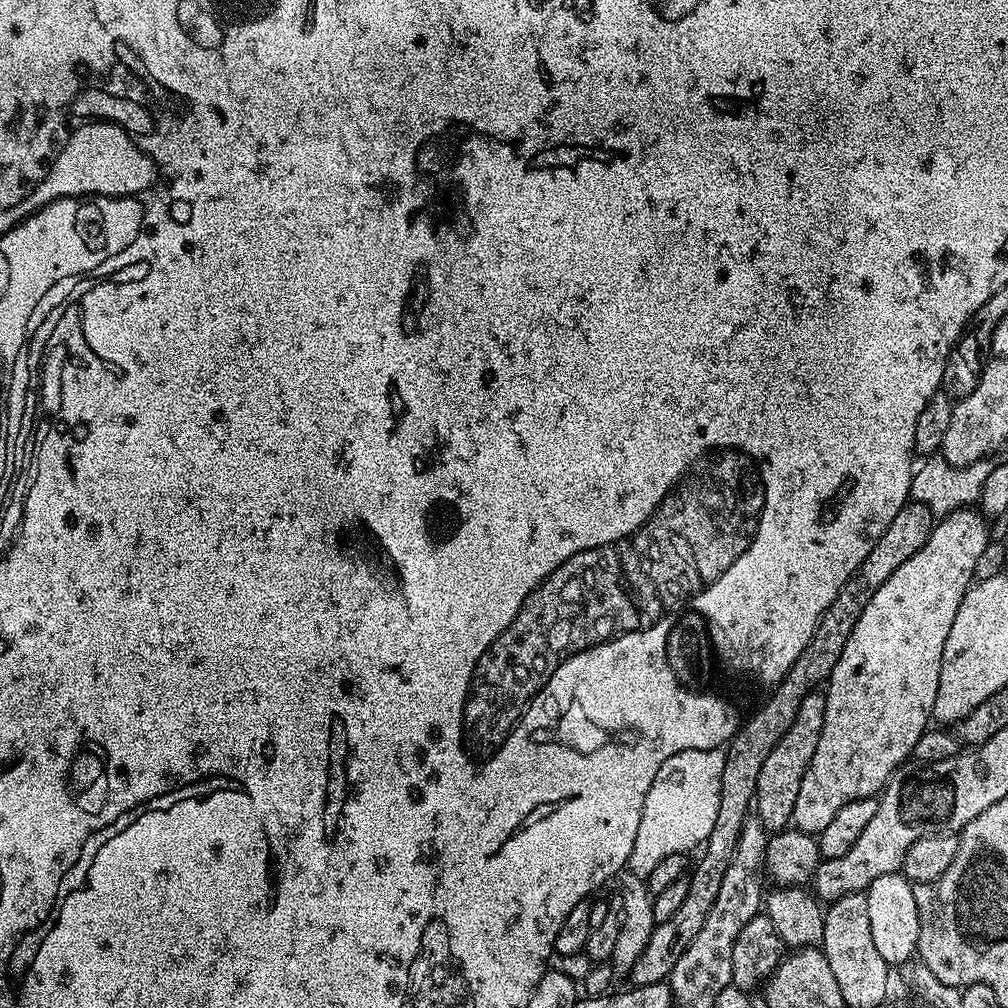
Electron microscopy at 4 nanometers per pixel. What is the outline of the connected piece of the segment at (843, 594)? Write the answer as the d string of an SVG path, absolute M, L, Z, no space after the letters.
M909 502L902 506L902 510L898 510L898 514L894 514L894 522L890 522L884 536L878 538L872 552L866 554L860 569L844 583L838 598L834 598L834 602L825 610L806 650L798 654L784 679L775 685L776 693L749 720L747 717L739 733L732 737L724 757L718 818L714 822L714 830L710 830L706 847L699 853L700 861L697 864L695 861L691 869L686 902L678 906L678 911L673 916L657 923L656 929L650 934L646 950L642 952L642 958L634 962L630 979L635 987L641 988L659 980L667 981L674 966L678 966L678 958L682 958L690 942L698 938L698 930L702 930L710 914L710 906L714 906L714 898L718 898L718 890L722 890L722 878L726 878L726 870L730 870L742 826L750 818L750 809L756 798L758 774L762 774L762 762L770 758L770 750L774 750L782 734L790 730L798 714L798 706L802 706L803 696L817 691L828 681L834 666L838 666L838 658L842 658L842 650L846 650L846 642L850 642L850 634L854 634L854 626L858 618L862 618L862 610L866 610L872 595L883 586L886 578L890 578L890 574L894 574L894 570L898 570L898 566L902 566L902 562L906 562L911 556L918 554L922 546L926 546L933 527L934 515L924 504Z

